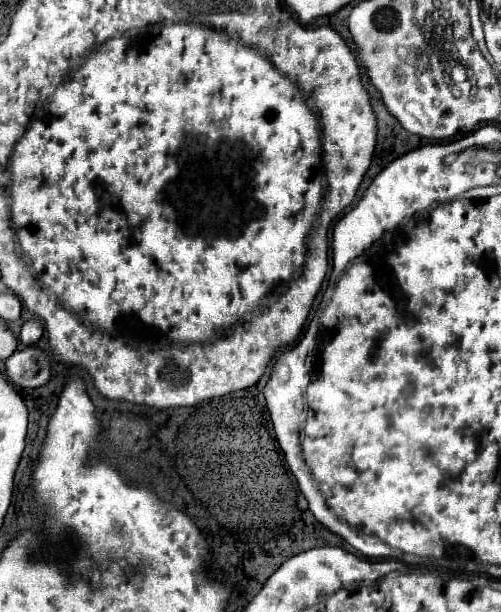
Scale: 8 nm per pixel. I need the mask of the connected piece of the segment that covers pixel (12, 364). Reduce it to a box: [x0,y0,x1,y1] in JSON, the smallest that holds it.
[6,346,50,388]

